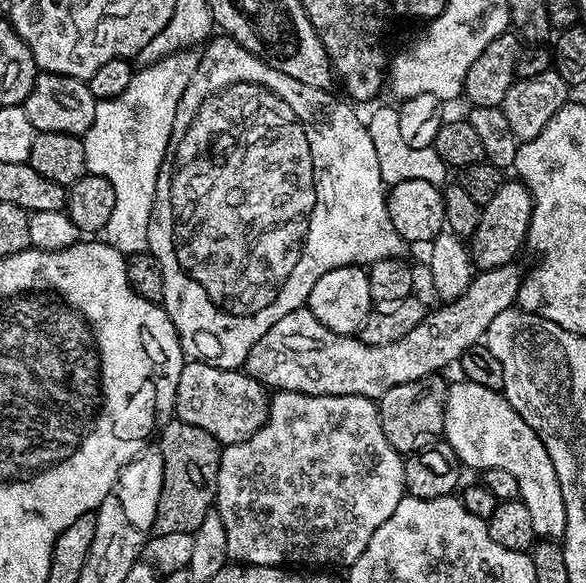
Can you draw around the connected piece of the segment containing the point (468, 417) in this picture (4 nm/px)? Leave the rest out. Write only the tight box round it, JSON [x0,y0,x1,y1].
[443,378,566,540]

